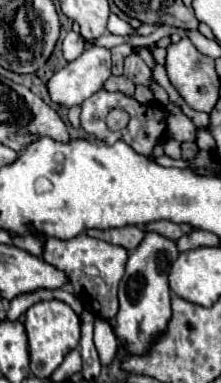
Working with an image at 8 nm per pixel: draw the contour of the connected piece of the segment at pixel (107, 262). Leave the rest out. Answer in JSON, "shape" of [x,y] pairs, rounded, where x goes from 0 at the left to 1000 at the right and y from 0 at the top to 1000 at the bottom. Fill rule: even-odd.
{"shape":[[[357,608],[348,619],[312,624],[312,629],[276,629],[249,619],[213,619],[204,624],[204,655],[195,655],[195,676],[258,697],[267,708],[285,708],[312,728],[321,744],[348,765],[348,775],[367,775],[376,796],[430,817],[457,833],[520,833],[529,812],[538,812],[538,781],[529,781],[529,744],[566,713],[566,687],[575,687],[575,655],[538,640],[502,640],[484,629],[448,629],[430,619],[403,619],[394,608]]]}

